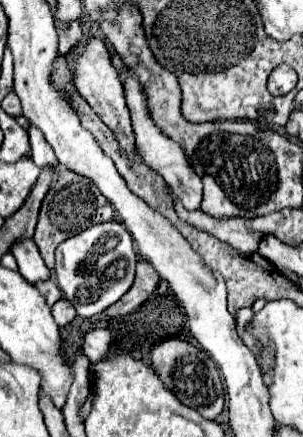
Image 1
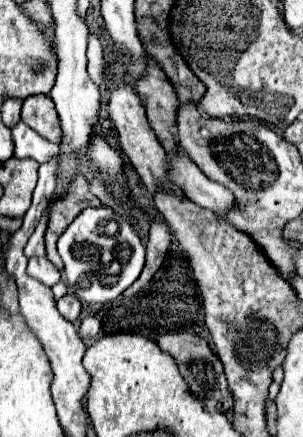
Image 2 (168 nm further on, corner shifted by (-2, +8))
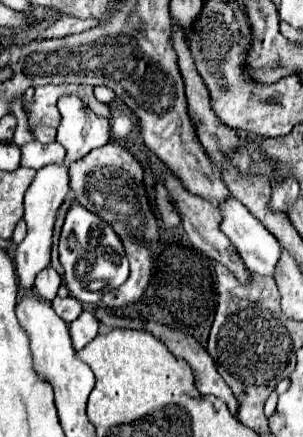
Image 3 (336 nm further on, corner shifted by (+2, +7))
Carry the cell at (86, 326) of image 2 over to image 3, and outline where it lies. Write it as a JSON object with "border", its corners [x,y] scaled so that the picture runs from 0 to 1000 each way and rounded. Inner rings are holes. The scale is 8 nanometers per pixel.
{"border":[[[271,712],[271,721],[224,744],[231,771],[238,771],[238,794],[251,803],[284,794],[323,767],[323,748],[330,748],[330,739],[323,739],[317,721],[297,712]]]}

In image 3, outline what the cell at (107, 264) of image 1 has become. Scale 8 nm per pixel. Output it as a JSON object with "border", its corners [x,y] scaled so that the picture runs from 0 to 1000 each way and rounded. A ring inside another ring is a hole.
{"border":[[[238,465],[218,487],[191,574],[198,602],[218,620],[211,625],[218,657],[238,670],[238,680],[251,680],[271,693],[323,693],[356,661],[383,661],[422,638],[429,611],[422,593],[409,588],[403,551],[356,510],[343,510],[323,492],[297,487],[290,478],[271,478],[257,465]],[[317,643],[337,648],[323,648],[317,657]]]}

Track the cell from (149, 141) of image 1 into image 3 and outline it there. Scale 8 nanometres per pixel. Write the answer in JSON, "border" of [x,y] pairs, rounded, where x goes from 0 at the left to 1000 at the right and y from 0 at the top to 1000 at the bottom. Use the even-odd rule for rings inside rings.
{"border":[[[752,455],[726,469],[726,483],[733,483],[733,515],[726,524],[746,533],[746,542],[766,551],[766,561],[779,565],[785,584],[799,588],[805,606],[845,625],[845,629],[865,629],[865,634],[904,634],[911,629],[911,606],[924,597],[924,579],[931,579],[931,565],[924,556],[911,551],[911,542],[858,510],[845,506],[845,497],[785,460],[785,455]]]}

